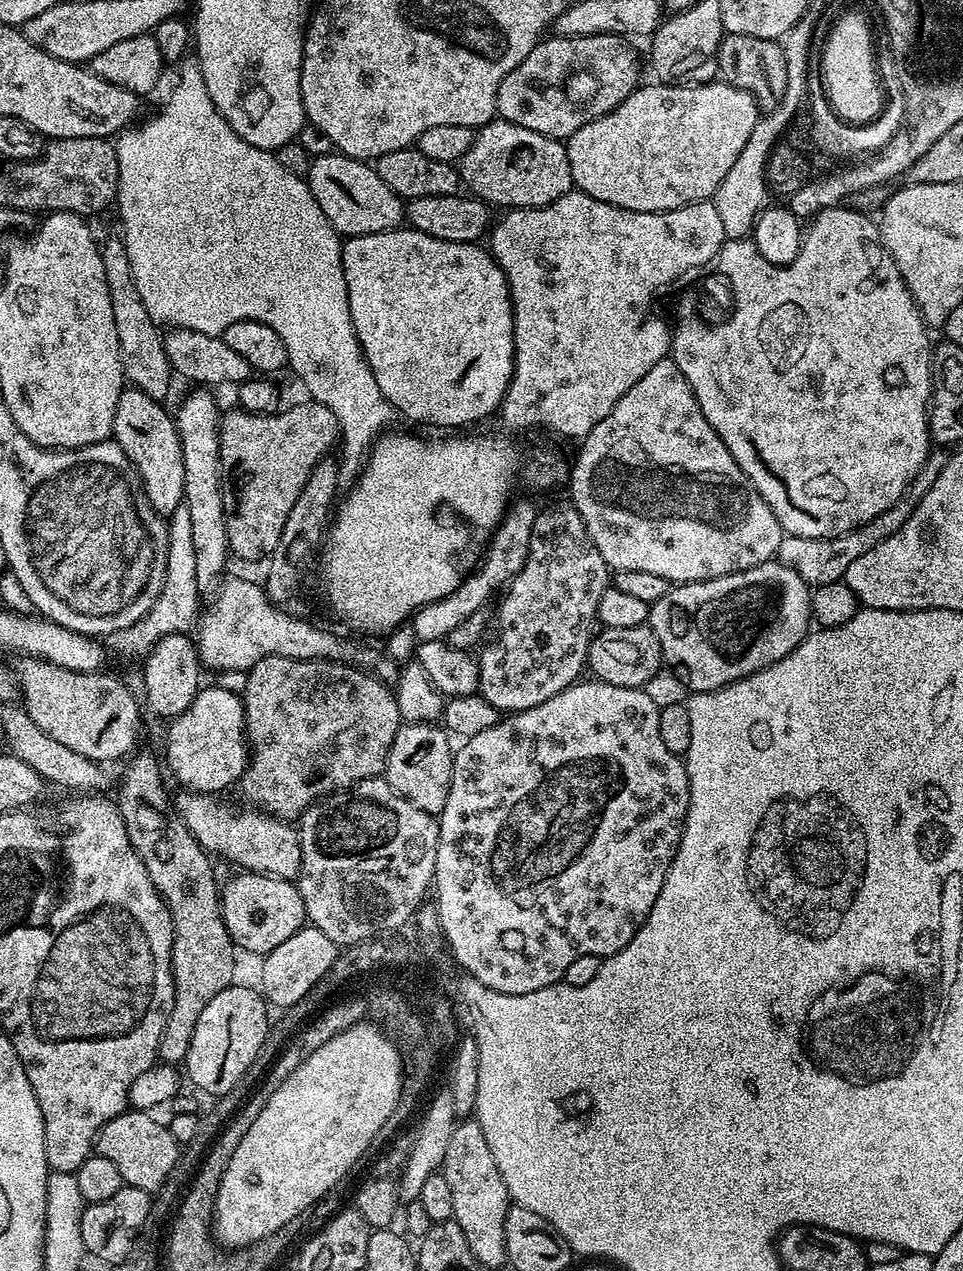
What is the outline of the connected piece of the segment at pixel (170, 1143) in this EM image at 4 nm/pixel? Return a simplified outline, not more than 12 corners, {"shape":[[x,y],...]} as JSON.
{"shape":[[126,1110],[102,1126],[95,1155],[149,1194],[180,1157],[167,1123]]}

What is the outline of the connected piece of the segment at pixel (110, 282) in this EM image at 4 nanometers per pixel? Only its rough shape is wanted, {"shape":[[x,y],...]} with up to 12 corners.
{"shape":[[123,239],[100,257],[124,379],[163,401],[174,379]]}

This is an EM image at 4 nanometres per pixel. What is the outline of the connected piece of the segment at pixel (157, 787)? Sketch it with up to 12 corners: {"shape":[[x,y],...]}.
{"shape":[[137,751],[118,807],[172,919],[174,1006],[159,1059],[187,1061],[238,949],[213,857]]}

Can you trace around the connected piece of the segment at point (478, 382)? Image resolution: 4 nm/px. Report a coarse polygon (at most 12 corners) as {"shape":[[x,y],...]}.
{"shape":[[349,236],[352,329],[408,420],[464,430],[516,370],[479,243]]}

